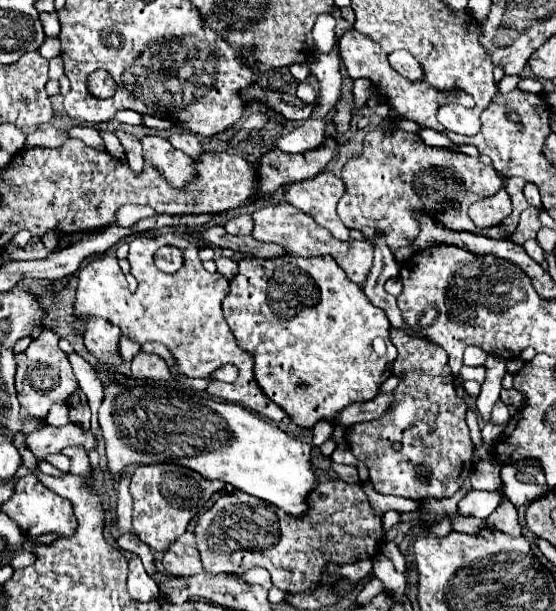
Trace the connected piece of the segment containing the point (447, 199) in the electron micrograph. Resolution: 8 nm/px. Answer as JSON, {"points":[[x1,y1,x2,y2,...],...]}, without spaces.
{"points":[[371,130,363,138,361,154,347,160,343,166,341,180,345,184,345,194,337,204,341,222,349,228,361,230,365,238,369,238,369,232,381,230,389,240,391,250,407,246,417,238,417,220,413,220,415,210,429,212,429,216,441,220,447,228,481,234,481,228,477,228,467,216,467,208,477,198,485,198,495,194,499,188,507,188,513,200,513,210,525,210,525,206,529,206,523,196,525,180,503,180,479,158,427,146,419,134,403,130]]}

